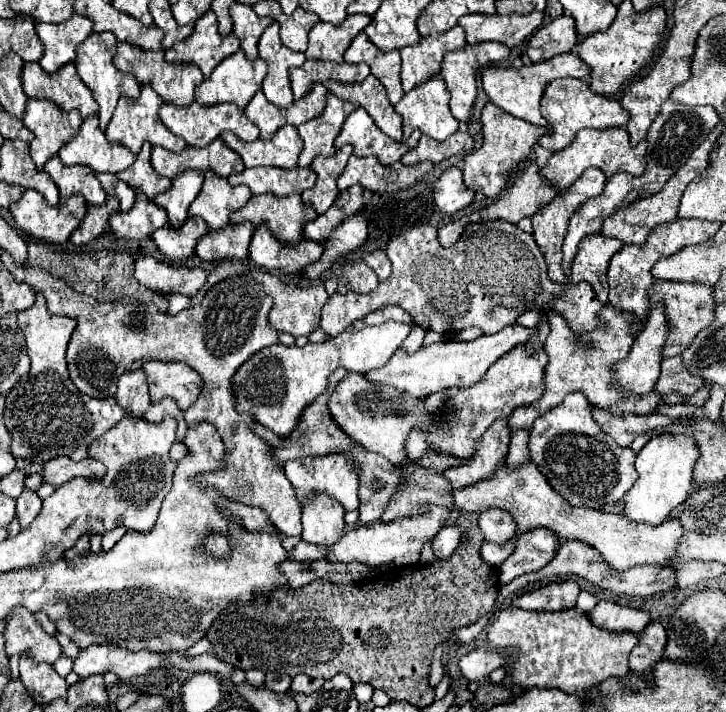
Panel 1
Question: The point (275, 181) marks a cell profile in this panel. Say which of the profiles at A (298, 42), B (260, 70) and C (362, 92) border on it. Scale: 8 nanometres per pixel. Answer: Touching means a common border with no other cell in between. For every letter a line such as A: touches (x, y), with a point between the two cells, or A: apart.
A: apart
B: apart
C: apart

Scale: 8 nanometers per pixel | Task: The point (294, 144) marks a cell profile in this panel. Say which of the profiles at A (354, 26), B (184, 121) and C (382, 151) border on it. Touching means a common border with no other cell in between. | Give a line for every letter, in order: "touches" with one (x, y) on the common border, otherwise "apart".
A: apart
B: touches (238, 136)
C: apart

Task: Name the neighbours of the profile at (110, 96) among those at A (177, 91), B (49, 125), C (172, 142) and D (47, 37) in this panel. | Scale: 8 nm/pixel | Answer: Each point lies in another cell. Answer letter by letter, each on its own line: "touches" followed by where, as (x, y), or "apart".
A: touches (119, 68)
B: apart
C: touches (118, 101)
D: touches (82, 43)

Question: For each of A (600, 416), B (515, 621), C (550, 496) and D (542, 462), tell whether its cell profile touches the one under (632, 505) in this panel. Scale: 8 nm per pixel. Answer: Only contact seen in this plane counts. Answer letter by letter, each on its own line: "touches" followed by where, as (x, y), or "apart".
A: touches (644, 445)
B: apart
C: touches (643, 522)
D: touches (635, 480)

